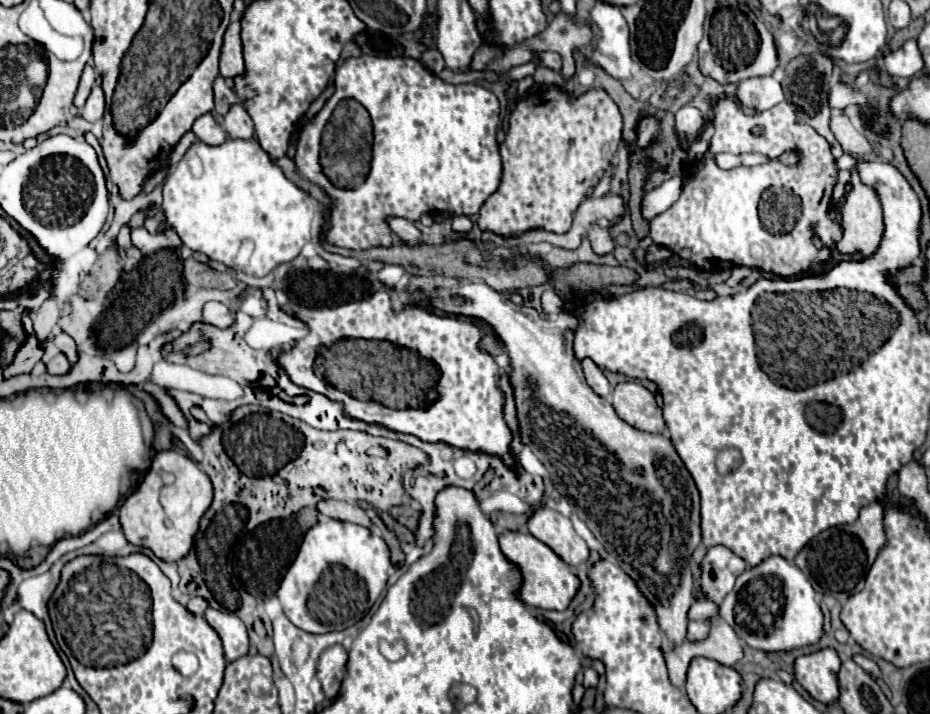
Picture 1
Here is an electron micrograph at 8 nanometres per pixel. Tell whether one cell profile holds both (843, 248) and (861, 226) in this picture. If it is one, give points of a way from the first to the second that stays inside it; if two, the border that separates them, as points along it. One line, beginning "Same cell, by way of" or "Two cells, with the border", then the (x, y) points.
Same cell, by way of (855, 239)

